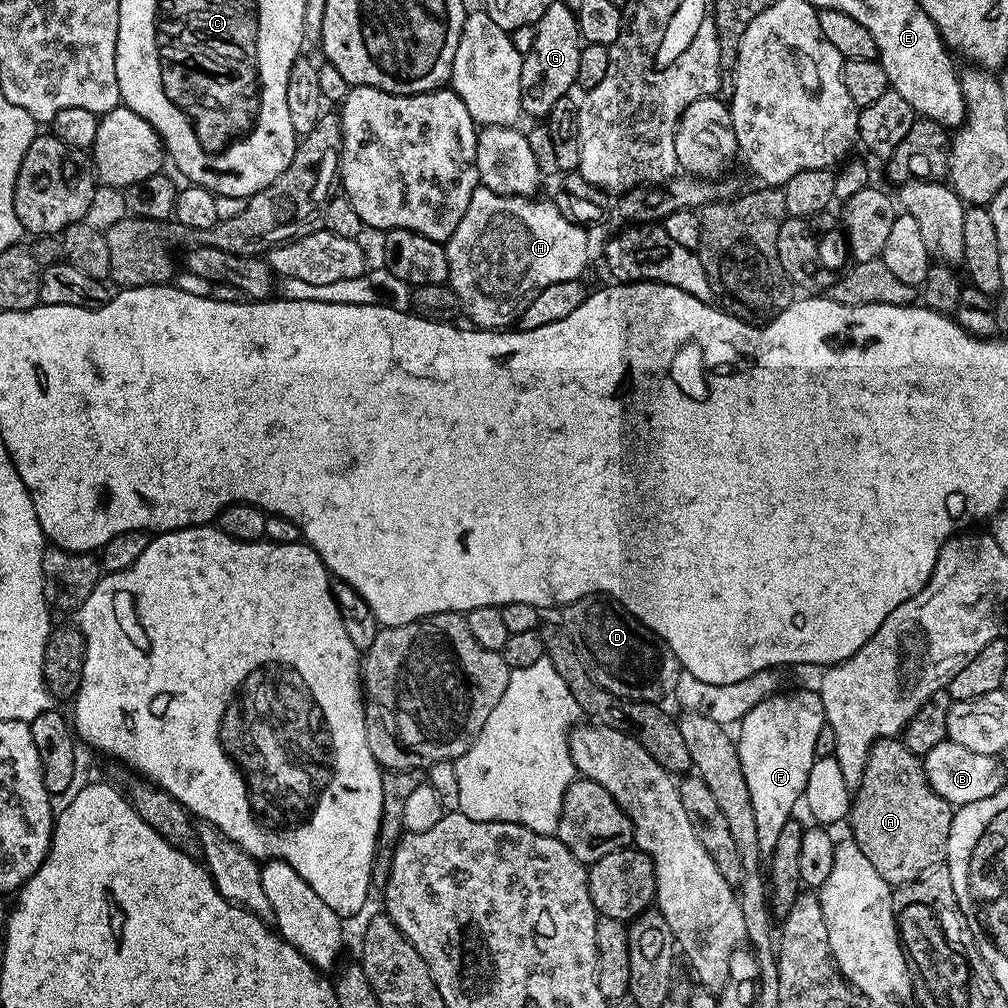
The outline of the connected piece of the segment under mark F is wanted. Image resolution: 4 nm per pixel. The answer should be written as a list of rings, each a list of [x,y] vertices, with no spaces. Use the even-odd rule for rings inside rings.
[[[800,688],[797,692],[781,690],[776,695],[758,702],[746,718],[742,718],[738,725],[738,735],[735,737],[738,750],[738,762],[742,762],[742,774],[746,774],[746,787],[750,790],[750,802],[754,806],[754,822],[758,825],[761,853],[771,854],[782,826],[793,819],[792,812],[801,803],[806,790],[806,778],[810,774],[810,766],[816,761],[816,743],[818,733],[826,726],[824,707],[819,691]]]

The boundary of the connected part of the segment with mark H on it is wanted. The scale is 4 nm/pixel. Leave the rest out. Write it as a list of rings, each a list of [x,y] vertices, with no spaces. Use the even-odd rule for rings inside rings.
[[[478,186],[474,190],[474,194],[470,198],[470,206],[466,206],[466,214],[462,214],[462,222],[458,222],[458,230],[454,230],[454,234],[446,242],[448,250],[448,279],[447,283],[451,284],[454,294],[458,298],[463,315],[469,316],[473,320],[471,323],[480,330],[504,330],[509,326],[515,325],[519,321],[521,314],[526,310],[526,306],[530,306],[530,302],[534,302],[534,298],[538,298],[538,294],[542,294],[542,290],[546,290],[546,286],[553,285],[554,282],[566,282],[567,280],[581,279],[585,274],[584,267],[588,264],[588,236],[581,225],[570,222],[570,218],[566,218],[558,210],[556,203],[551,198],[533,198],[530,196],[503,196],[489,188]]]

